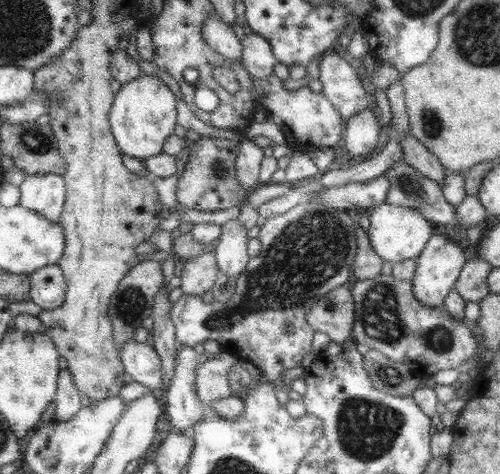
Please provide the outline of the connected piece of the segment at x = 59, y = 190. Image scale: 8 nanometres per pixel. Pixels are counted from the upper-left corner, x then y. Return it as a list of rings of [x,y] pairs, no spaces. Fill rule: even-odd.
[[[53,173],[28,175],[18,188],[21,192],[21,206],[37,212],[48,221],[58,222],[65,207],[63,176]]]

